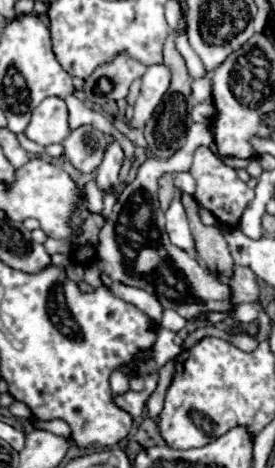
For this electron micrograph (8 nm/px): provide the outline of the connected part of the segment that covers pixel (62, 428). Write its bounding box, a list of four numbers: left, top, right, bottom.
[34,419,70,437]

